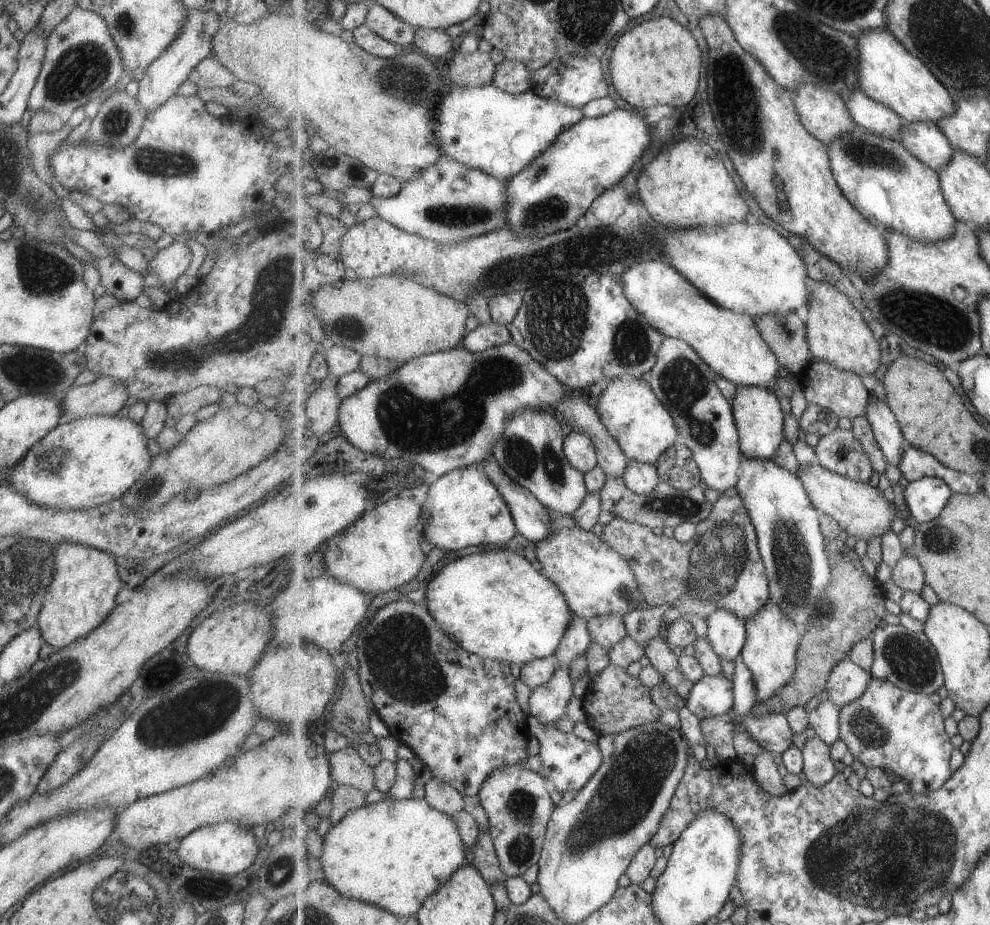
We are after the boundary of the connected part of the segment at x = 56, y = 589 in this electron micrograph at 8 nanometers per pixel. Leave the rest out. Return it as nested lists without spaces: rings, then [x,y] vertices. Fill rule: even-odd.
[[[63,543],[53,545],[52,548],[55,572],[43,595],[36,628],[43,643],[57,651],[64,648],[65,644],[85,637],[109,616],[121,584],[114,557],[107,552],[83,544]]]

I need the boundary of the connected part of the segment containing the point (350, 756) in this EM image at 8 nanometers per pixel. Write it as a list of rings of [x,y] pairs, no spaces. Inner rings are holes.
[[[343,748],[330,758],[336,786],[353,786],[365,794],[376,789],[376,768],[364,762],[355,748]]]

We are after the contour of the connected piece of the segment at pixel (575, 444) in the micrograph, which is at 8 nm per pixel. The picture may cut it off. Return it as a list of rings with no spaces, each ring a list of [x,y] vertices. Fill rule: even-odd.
[[[579,430],[571,431],[566,436],[565,452],[574,468],[587,473],[599,466],[599,454],[593,438]]]

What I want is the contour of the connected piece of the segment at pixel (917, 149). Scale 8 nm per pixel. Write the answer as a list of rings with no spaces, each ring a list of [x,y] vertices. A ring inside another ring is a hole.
[[[907,123],[901,141],[913,156],[938,172],[953,160],[955,148],[938,123]]]

